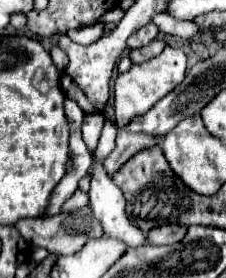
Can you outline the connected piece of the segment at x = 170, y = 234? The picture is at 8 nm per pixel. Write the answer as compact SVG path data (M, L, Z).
M161 224L159 228L149 230L149 244L175 244L185 236L187 228L181 224Z

